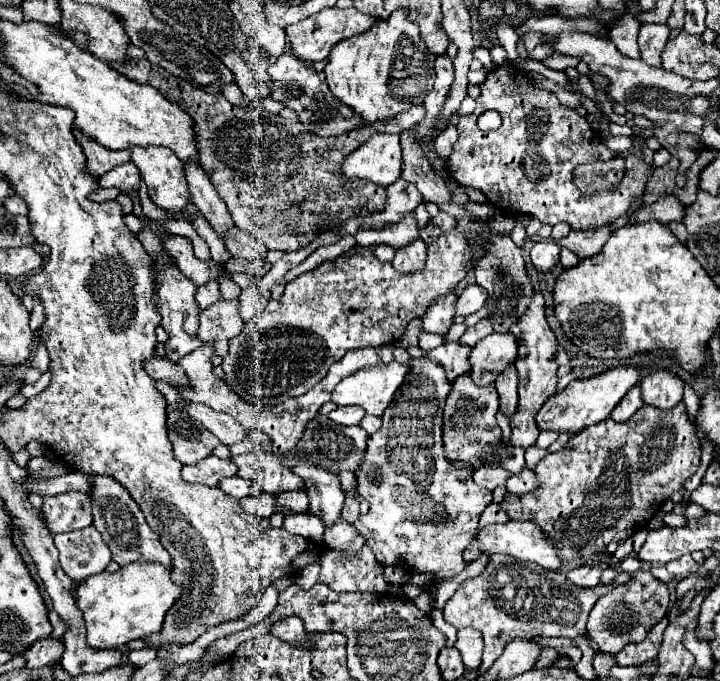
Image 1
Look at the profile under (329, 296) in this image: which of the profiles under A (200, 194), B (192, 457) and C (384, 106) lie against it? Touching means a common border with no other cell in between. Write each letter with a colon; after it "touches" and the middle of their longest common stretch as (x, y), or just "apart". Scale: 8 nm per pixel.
A: apart
B: apart
C: apart

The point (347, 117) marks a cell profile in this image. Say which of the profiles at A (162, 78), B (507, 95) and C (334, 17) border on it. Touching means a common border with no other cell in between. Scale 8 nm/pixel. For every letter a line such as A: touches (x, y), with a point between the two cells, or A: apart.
A: touches (326, 137)
B: apart
C: touches (300, 58)

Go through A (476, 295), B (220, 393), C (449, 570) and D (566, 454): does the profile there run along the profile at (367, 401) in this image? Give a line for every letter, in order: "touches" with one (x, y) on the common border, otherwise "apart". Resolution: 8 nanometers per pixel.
A: apart
B: touches (356, 371)
C: touches (398, 390)
D: apart

